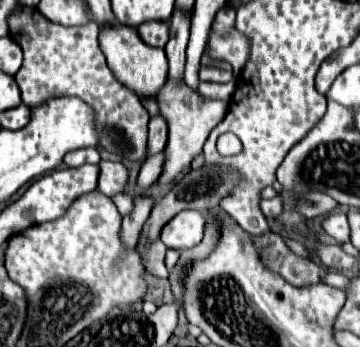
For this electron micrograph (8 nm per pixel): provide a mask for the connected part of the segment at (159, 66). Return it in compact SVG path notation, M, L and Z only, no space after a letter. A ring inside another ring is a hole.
M123 24L101 28L99 44L101 44L101 50L103 50L105 58L107 58L109 70L113 72L113 76L123 86L127 86L129 90L133 90L139 98L155 98L159 94L161 86L167 80L167 58L165 58L165 50L147 46L139 38L139 34L135 34L135 28L129 28L129 26L123 26Z

